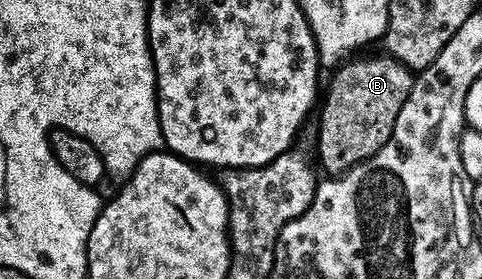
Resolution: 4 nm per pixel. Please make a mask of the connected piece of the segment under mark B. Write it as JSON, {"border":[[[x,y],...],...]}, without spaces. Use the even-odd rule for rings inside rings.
{"border":[[[388,54],[380,55],[374,60],[350,59],[334,71],[338,72],[319,108],[321,129],[317,132],[317,152],[326,173],[340,174],[360,160],[370,160],[391,138],[395,118],[411,94],[415,76],[408,65]]]}

